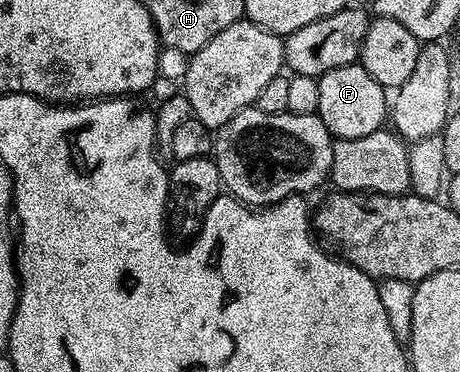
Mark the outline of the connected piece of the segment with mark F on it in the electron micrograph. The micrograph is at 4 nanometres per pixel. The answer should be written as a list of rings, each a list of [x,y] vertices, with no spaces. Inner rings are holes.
[[[359,63],[335,67],[319,78],[319,107],[316,114],[337,139],[359,139],[382,128],[387,121],[387,93]]]

